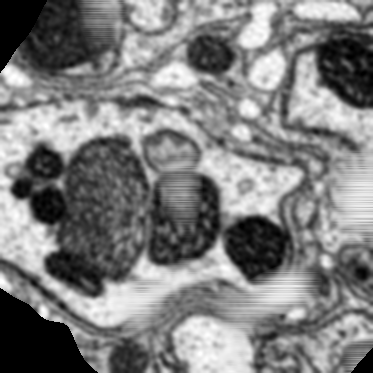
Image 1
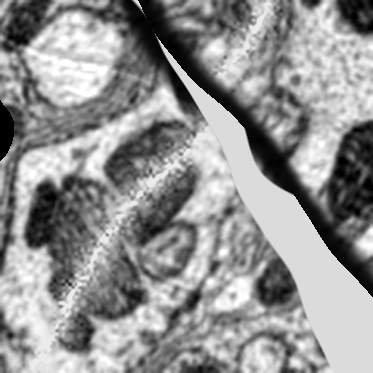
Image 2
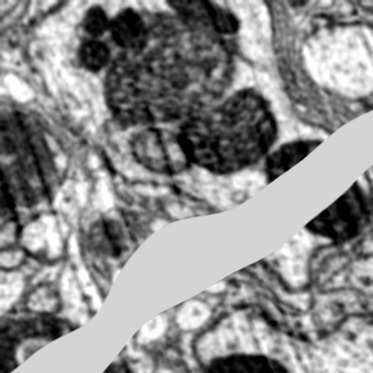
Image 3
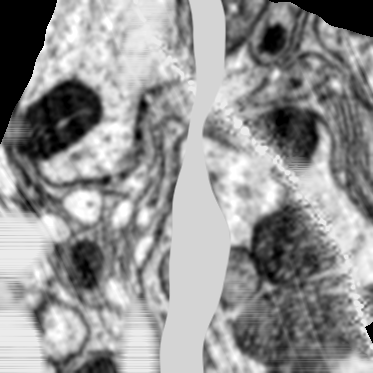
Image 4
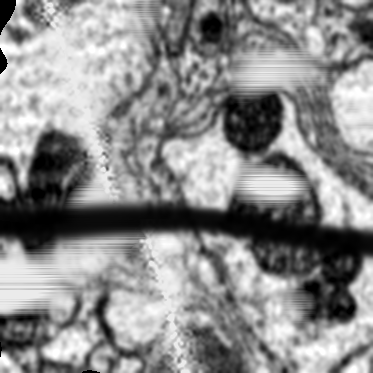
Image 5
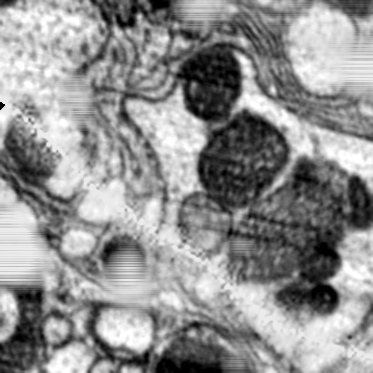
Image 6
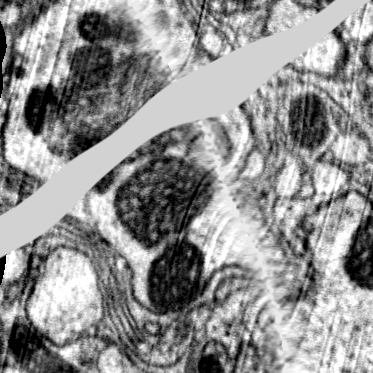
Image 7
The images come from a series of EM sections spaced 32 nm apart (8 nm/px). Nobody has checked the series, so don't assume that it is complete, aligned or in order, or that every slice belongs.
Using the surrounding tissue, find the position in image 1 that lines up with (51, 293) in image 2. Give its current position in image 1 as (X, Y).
(34, 213)

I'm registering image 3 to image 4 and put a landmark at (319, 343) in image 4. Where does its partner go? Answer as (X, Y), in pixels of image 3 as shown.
(157, 42)

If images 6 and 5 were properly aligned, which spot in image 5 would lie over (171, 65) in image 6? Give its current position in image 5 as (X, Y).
(214, 96)

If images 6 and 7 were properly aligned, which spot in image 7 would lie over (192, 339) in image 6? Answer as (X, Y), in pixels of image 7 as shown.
(231, 0)

